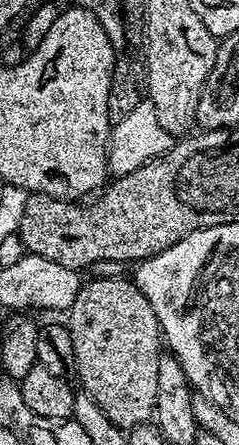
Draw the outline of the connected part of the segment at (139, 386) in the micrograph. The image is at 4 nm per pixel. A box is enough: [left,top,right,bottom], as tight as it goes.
[67,278,163,429]

